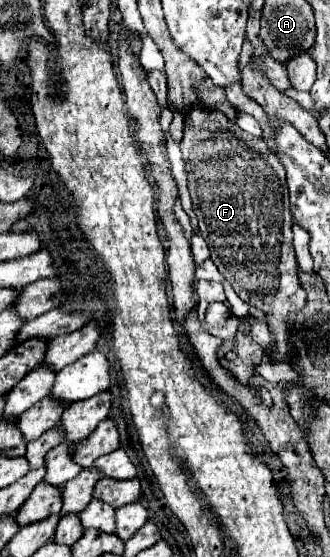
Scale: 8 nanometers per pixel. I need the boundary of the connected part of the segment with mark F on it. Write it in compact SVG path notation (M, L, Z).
M191 109L189 115L185 115L181 151L189 173L193 211L199 219L201 235L207 247L211 249L211 259L215 261L219 273L233 285L235 293L245 303L251 303L253 307L259 307L265 313L267 325L277 341L277 353L273 353L271 359L291 363L295 357L289 345L289 325L293 325L293 317L305 307L307 297L297 277L297 261L291 243L293 219L289 207L285 169L281 161L275 155L271 155L263 139L257 139L241 131L223 113L209 113L205 109Z

